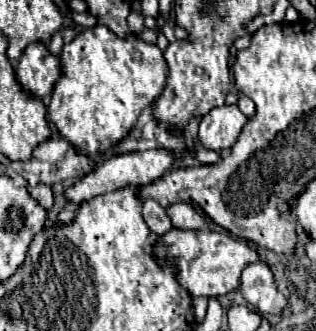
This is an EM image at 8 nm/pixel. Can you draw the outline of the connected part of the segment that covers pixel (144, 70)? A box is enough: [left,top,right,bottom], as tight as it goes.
[49,25,167,155]

